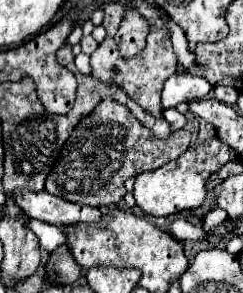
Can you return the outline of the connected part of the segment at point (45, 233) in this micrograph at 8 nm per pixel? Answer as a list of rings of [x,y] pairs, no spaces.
[[[29,217],[27,223],[29,223],[29,227],[35,231],[41,249],[45,249],[45,251],[55,251],[55,249],[65,241],[65,237],[67,237],[63,227],[53,227],[53,225],[49,225],[49,223],[41,223],[41,221],[31,219],[31,217]]]

